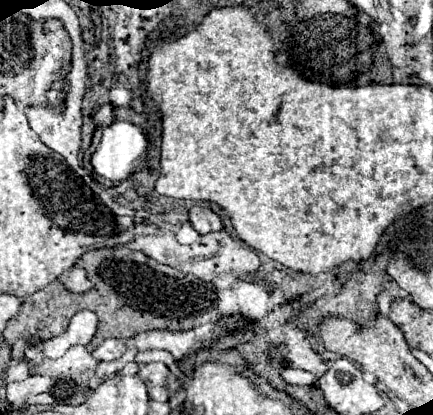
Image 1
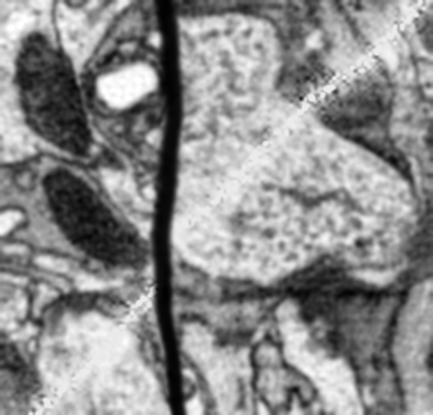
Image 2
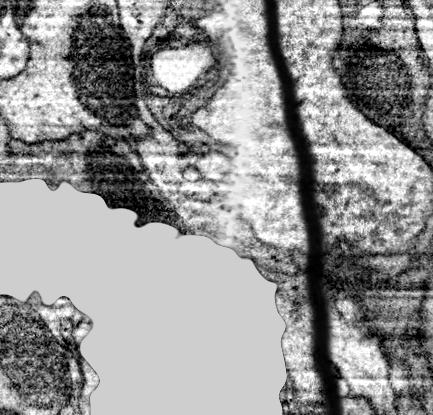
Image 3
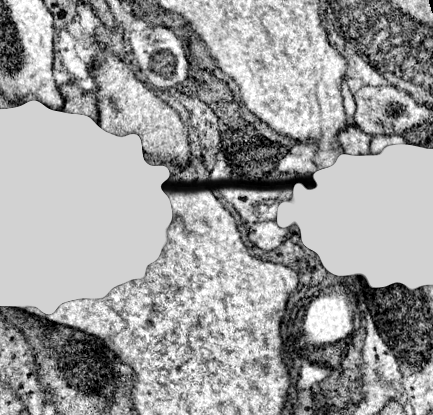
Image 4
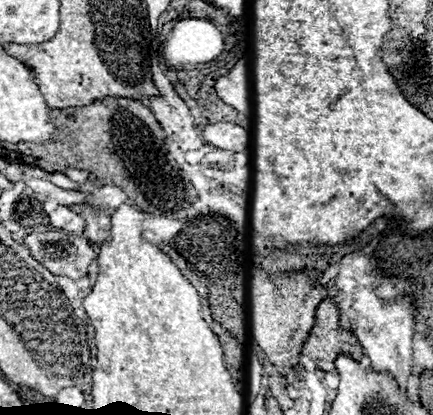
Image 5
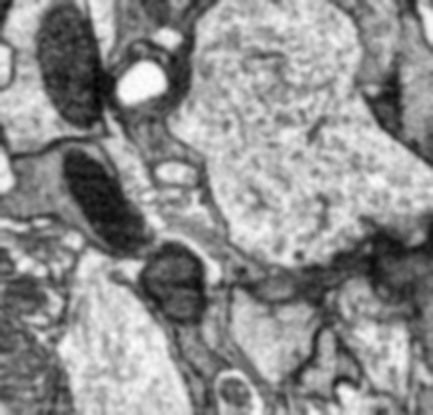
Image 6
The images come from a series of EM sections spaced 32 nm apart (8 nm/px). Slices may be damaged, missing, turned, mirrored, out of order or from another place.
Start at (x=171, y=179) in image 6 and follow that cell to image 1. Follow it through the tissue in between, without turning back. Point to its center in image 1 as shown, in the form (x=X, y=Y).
(x=205, y=221)

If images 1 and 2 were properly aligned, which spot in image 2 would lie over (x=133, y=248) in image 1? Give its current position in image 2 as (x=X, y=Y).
(x=94, y=176)

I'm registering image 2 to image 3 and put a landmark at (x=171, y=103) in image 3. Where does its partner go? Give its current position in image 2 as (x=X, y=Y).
(x=119, y=123)

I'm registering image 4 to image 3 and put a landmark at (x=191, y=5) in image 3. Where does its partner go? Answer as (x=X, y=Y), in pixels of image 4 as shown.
(x=332, y=388)

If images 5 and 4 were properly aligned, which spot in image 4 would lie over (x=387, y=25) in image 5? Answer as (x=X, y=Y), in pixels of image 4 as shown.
(x=130, y=401)

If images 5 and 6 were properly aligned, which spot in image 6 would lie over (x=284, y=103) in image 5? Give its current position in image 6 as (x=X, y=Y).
(x=268, y=136)

